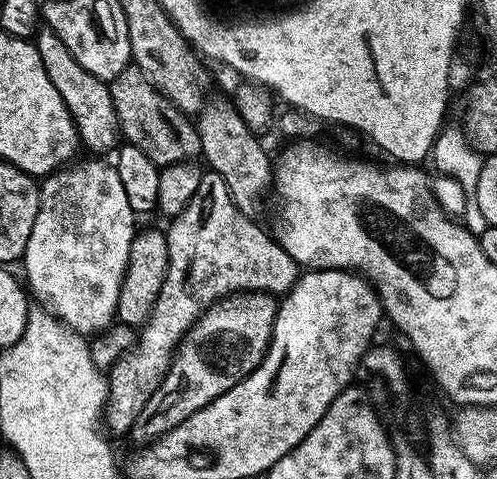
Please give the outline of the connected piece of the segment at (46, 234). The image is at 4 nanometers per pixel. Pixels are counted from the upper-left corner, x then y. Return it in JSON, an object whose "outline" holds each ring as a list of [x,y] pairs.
{"outline":[[[100,158],[91,159],[61,167],[41,181],[36,221],[22,257],[29,291],[46,300],[55,317],[83,336],[101,333],[98,331],[115,321],[131,242],[136,233],[136,215],[125,195],[117,167]]]}

